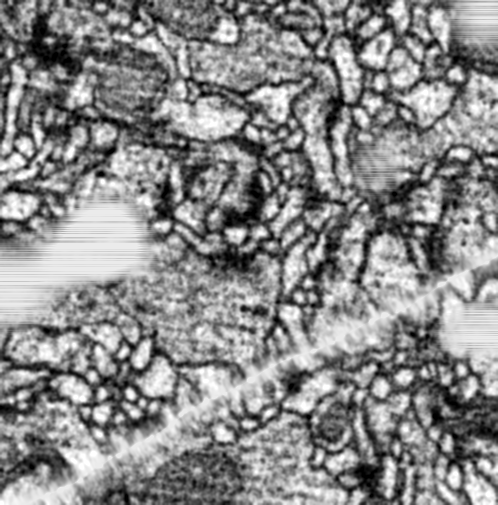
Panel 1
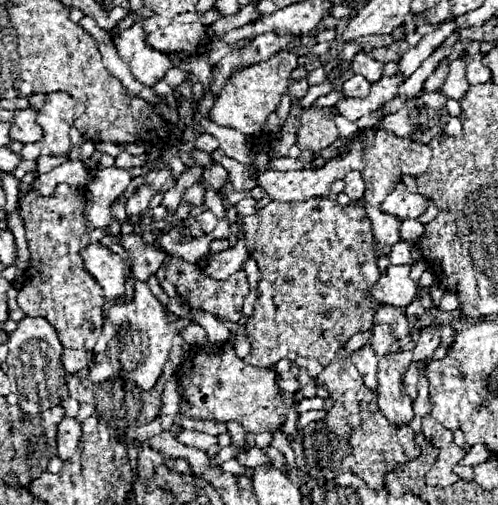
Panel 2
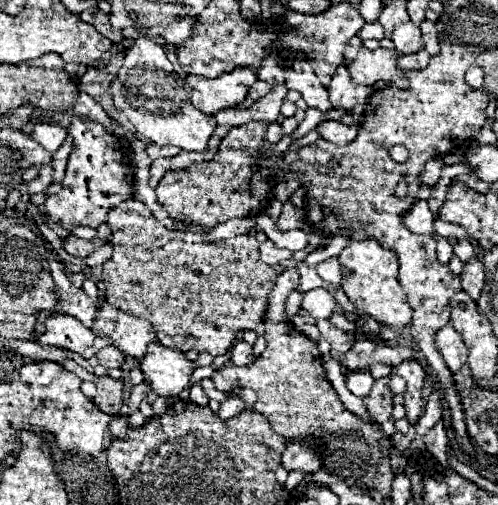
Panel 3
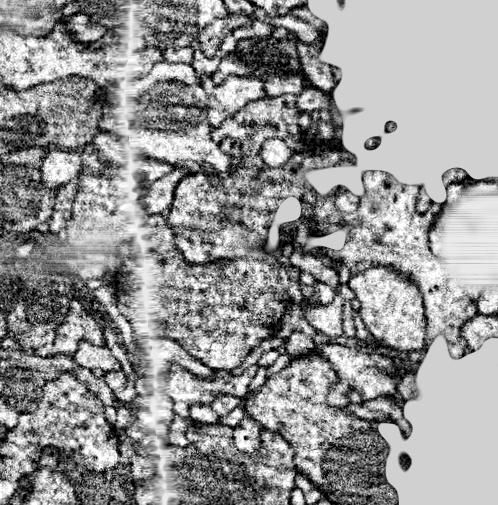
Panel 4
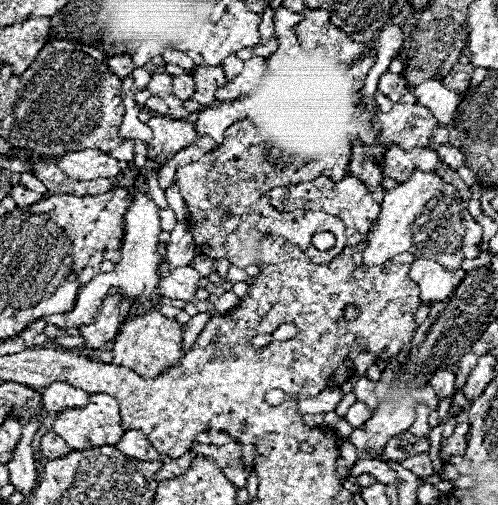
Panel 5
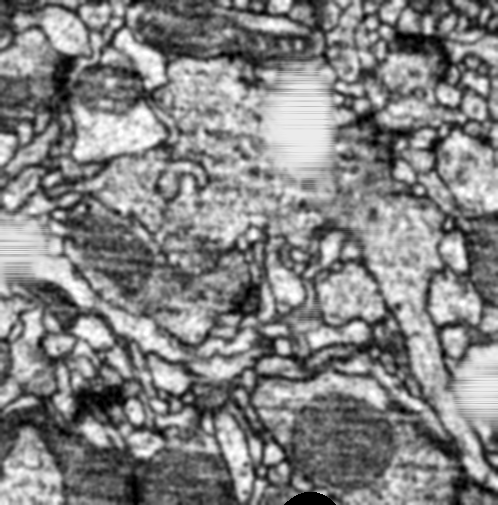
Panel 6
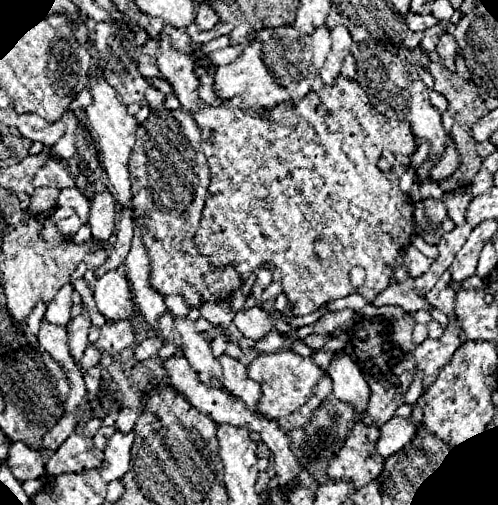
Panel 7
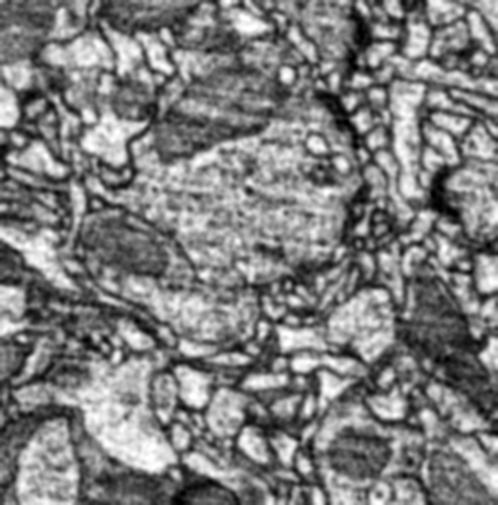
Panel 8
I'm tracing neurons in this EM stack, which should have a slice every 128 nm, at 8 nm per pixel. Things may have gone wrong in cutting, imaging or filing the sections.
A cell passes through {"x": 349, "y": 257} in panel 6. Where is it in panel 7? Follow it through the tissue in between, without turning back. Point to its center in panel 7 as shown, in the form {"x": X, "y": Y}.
{"x": 348, "y": 380}

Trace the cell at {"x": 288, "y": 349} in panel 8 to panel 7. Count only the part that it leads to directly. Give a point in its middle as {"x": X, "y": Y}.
{"x": 235, "y": 381}

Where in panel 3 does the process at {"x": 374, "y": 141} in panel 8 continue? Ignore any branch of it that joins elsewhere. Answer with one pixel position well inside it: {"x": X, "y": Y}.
{"x": 344, "y": 95}

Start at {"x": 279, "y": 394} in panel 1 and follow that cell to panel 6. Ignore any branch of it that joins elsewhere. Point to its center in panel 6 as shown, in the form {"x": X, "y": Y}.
{"x": 233, "y": 440}

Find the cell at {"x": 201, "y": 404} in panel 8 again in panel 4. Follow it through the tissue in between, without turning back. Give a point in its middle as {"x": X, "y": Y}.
{"x": 187, "y": 390}

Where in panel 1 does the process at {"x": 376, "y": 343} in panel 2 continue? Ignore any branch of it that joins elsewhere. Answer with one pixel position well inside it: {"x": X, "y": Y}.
{"x": 103, "y": 362}

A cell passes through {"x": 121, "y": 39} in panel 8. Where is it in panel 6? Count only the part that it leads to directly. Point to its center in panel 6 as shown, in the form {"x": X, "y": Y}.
{"x": 67, "y": 34}

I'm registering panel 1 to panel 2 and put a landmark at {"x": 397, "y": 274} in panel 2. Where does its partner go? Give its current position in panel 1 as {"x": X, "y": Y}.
{"x": 175, "y": 381}

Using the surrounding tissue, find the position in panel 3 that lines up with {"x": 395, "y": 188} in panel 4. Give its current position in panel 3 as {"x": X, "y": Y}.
{"x": 376, "y": 169}

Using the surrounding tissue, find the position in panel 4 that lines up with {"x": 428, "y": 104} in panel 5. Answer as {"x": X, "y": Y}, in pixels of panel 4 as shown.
{"x": 58, "y": 180}

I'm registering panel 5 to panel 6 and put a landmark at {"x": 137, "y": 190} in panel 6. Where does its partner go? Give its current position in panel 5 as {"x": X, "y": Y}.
{"x": 339, "y": 197}

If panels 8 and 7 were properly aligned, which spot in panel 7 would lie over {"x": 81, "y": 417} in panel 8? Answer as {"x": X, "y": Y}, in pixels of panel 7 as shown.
{"x": 14, "y": 240}

